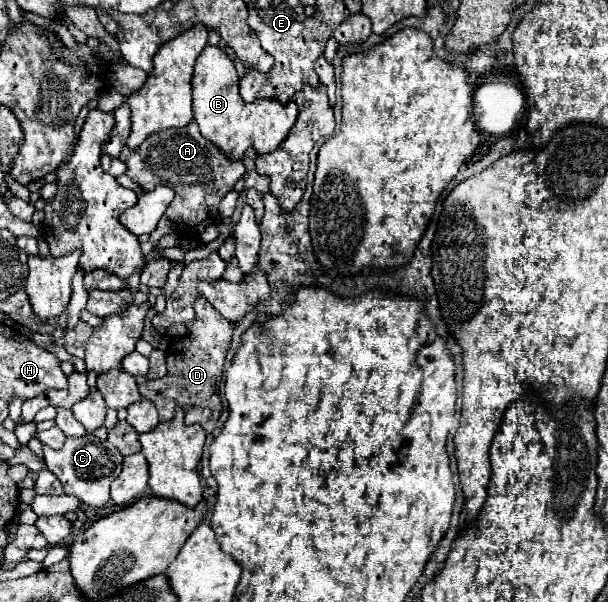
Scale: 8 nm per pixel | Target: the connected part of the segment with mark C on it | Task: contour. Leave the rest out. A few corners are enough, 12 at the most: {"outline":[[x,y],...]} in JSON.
{"outline":[[108,440],[42,444],[64,494],[90,508],[108,504],[122,454]]}

